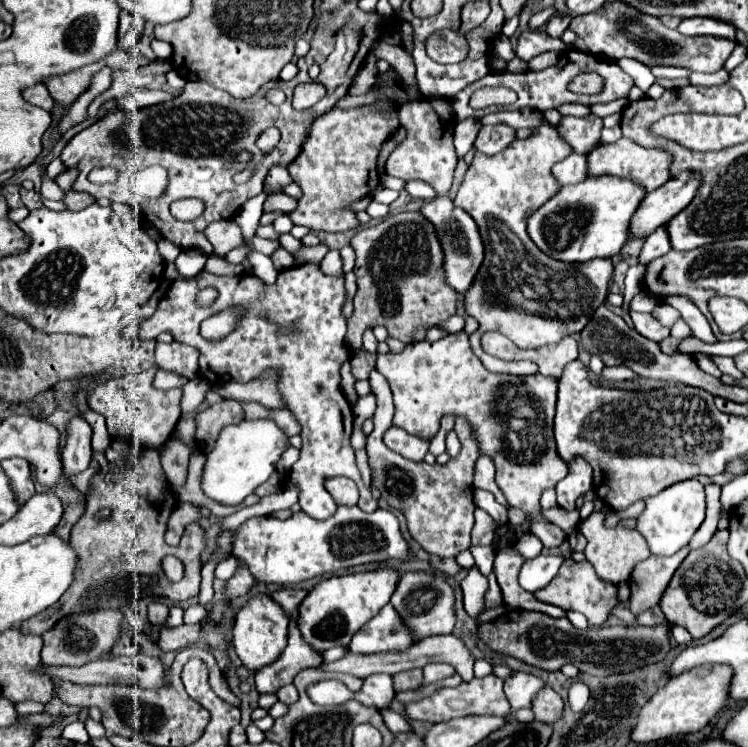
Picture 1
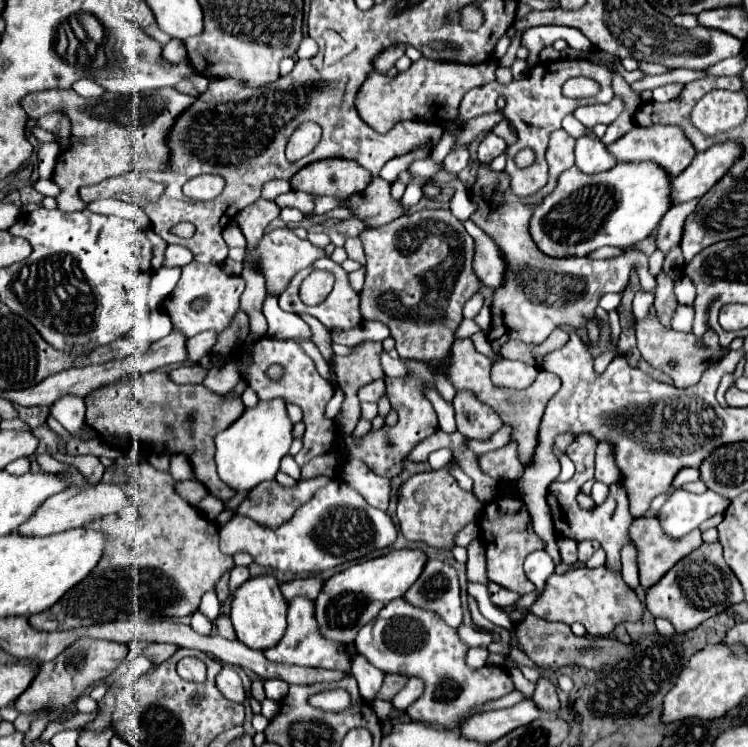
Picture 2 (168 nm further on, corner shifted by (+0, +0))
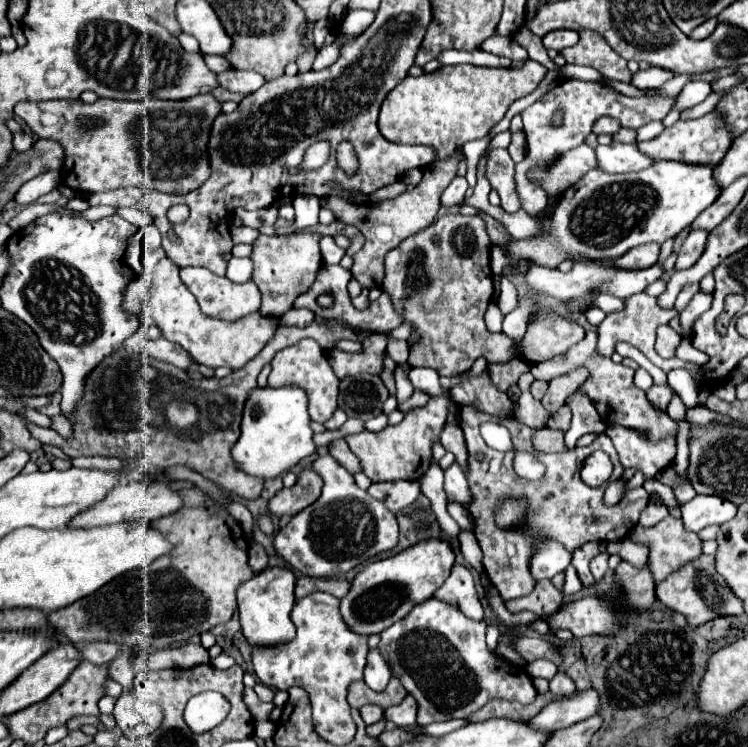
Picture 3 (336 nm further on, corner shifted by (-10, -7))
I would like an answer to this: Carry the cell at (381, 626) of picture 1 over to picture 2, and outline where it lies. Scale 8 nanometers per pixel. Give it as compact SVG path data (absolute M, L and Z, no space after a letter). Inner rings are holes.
M404 598L386 604L376 620L358 632L354 646L358 654L366 656L382 672L402 674L408 678L414 676L424 682L424 694L406 710L412 720L454 728L456 718L470 708L514 692L514 684L504 666L470 668L466 664L468 646L460 640L456 628L444 624L442 616L436 612L414 608Z

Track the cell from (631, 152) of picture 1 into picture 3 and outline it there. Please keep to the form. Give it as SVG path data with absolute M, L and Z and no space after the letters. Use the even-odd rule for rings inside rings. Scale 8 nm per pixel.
M712 113L692 119L692 121L676 121L672 127L666 127L658 137L650 141L640 141L638 151L650 159L670 159L670 161L680 161L688 165L716 165L724 153L728 151L732 139L728 139L728 131L720 131L716 127L716 119L712 119Z

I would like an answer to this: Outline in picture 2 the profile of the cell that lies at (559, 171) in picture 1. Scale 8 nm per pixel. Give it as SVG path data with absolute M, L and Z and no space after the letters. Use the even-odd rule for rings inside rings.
M582 136L576 140L576 166L584 174L598 174L598 172L614 168L616 164L618 164L618 160L614 160L614 156L610 156L606 144L602 144L590 136Z

